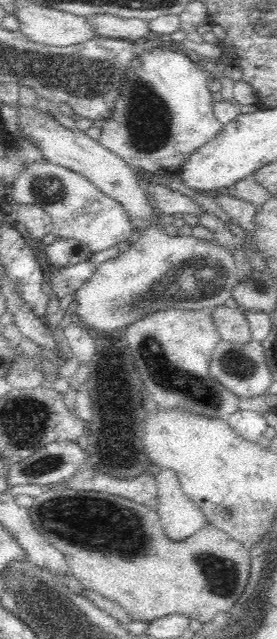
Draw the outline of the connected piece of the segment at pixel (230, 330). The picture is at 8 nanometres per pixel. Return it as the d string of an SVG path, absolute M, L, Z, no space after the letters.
M230 304L215 308L213 320L221 340L240 345L252 343L251 329L244 314Z

